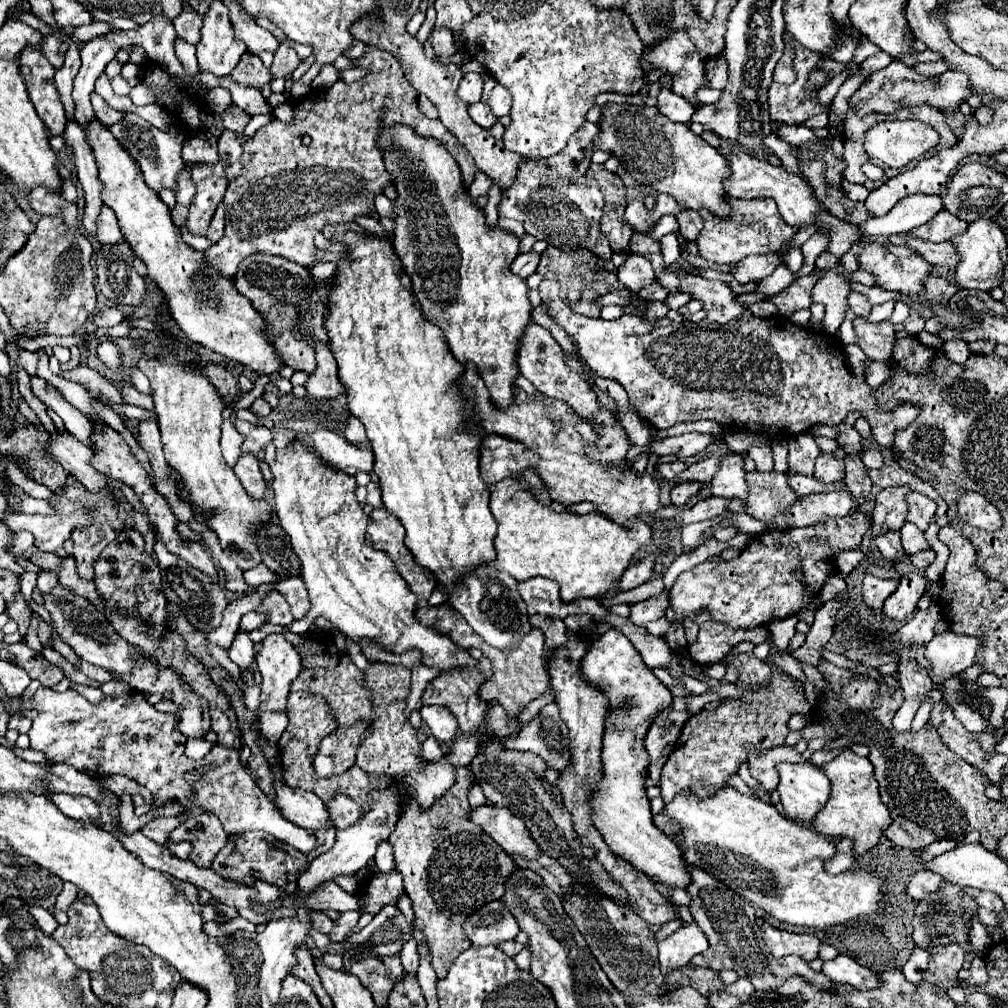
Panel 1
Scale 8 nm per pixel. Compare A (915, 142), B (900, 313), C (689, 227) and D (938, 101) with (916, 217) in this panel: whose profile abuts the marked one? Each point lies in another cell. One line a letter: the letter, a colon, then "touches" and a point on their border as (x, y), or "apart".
A: apart
B: apart
C: apart
D: apart

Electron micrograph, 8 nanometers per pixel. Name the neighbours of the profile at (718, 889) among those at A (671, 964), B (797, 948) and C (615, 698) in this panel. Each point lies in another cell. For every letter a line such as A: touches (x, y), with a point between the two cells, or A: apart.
A: touches (707, 941)
B: touches (782, 956)
C: touches (690, 876)

